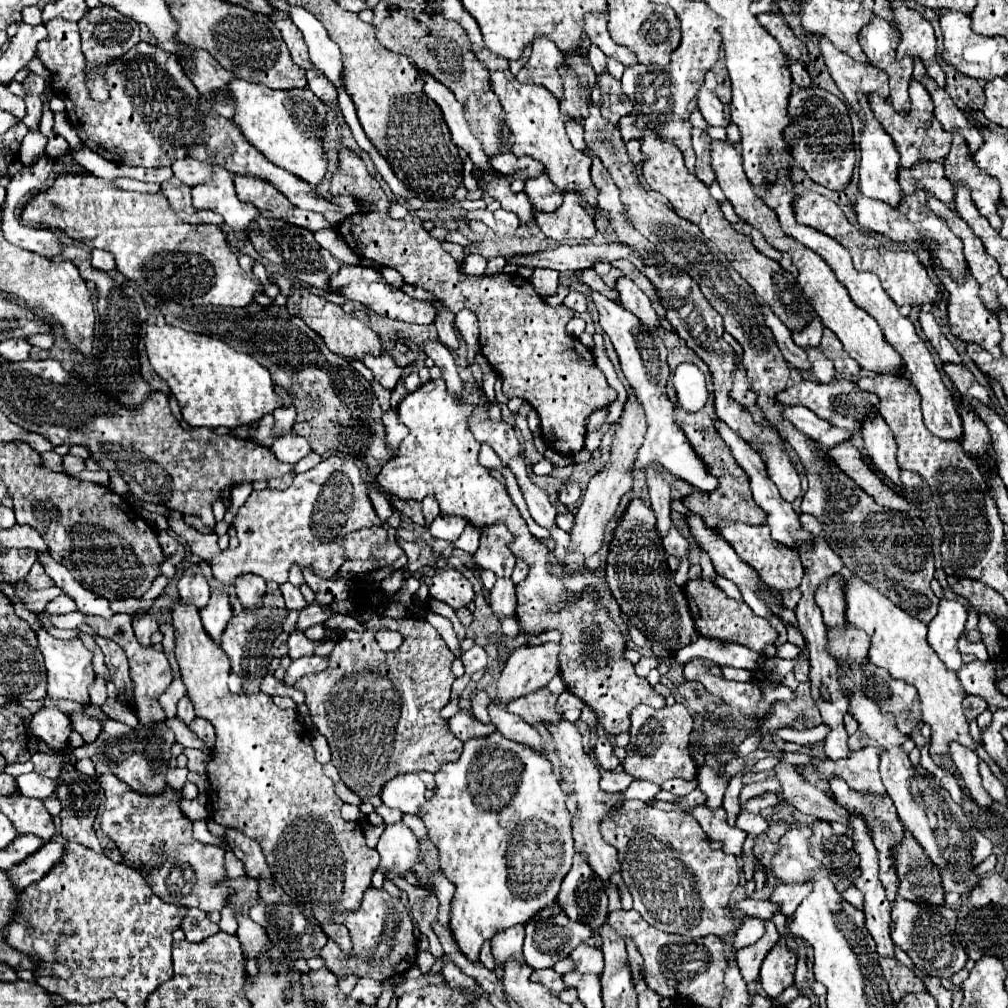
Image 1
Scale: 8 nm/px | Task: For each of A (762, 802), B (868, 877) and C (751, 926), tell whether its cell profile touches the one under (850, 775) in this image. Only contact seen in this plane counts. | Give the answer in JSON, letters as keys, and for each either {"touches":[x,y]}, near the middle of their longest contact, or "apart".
{"A":"apart","B":"apart","C":"apart"}

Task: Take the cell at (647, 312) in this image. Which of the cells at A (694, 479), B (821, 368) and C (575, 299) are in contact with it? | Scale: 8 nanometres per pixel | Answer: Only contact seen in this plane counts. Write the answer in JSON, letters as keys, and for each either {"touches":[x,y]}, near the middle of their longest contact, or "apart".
{"A":{"touches":[635,316]},"B":"apart","C":"apart"}

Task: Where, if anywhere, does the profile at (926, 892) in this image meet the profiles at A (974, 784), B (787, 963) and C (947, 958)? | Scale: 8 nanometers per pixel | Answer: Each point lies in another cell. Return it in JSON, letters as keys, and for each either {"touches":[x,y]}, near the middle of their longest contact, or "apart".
{"A":"apart","B":"apart","C":{"touches":[918,902]}}

